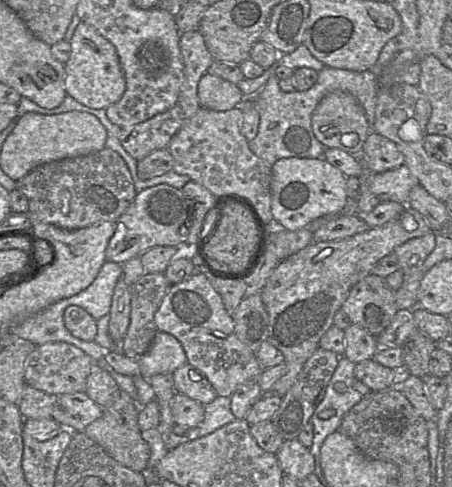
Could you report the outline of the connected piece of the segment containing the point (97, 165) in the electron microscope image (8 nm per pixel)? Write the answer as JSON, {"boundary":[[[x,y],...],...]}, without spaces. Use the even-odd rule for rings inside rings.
{"boundary":[[[106,147],[85,156],[40,165],[17,181],[16,187],[27,197],[32,226],[45,223],[66,230],[117,222],[137,194],[125,161]]]}

